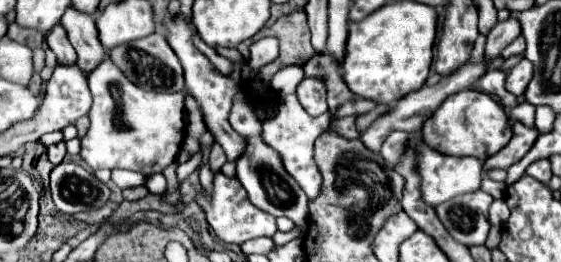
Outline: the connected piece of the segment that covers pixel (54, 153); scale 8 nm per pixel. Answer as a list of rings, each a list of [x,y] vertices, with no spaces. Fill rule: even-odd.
[[[61,141],[61,143],[55,143],[55,145],[51,145],[51,147],[47,147],[47,155],[49,155],[49,161],[53,163],[53,165],[59,165],[61,161],[63,161],[63,157],[65,157],[65,141]]]

